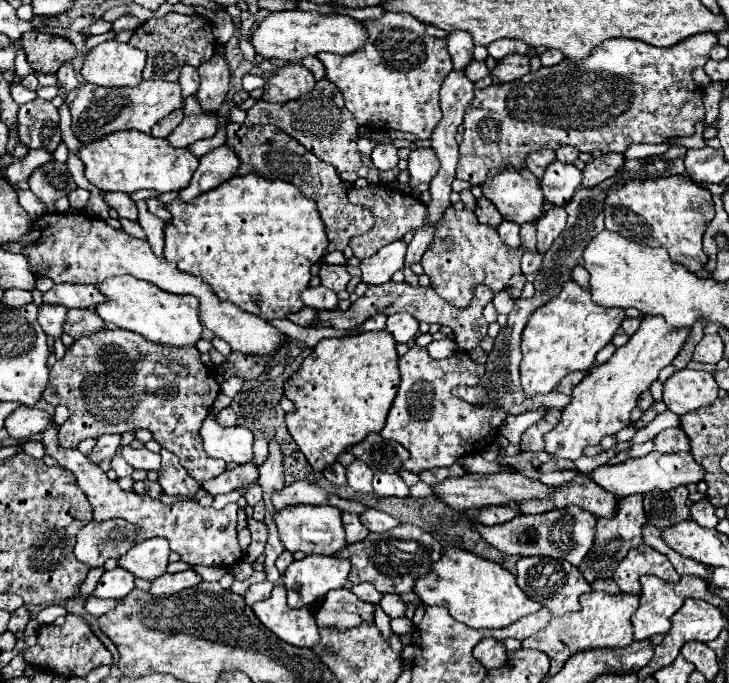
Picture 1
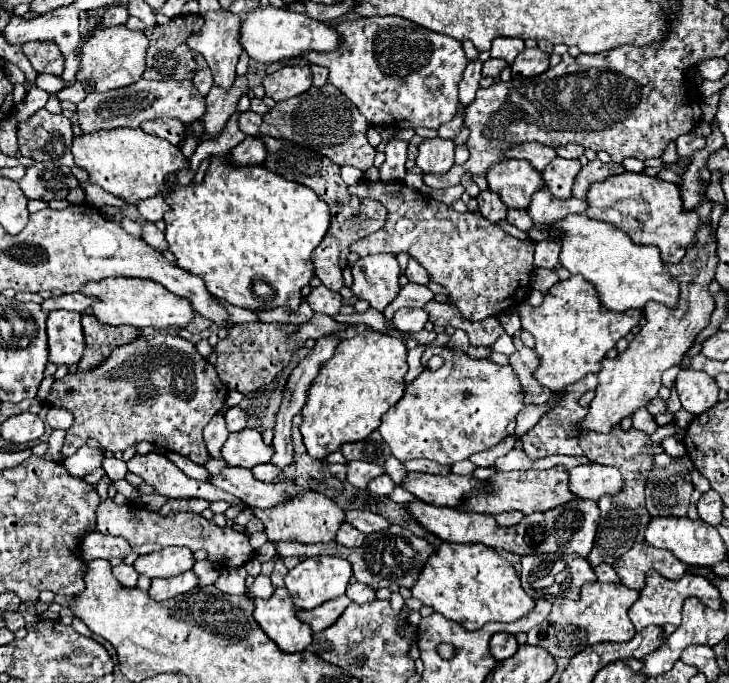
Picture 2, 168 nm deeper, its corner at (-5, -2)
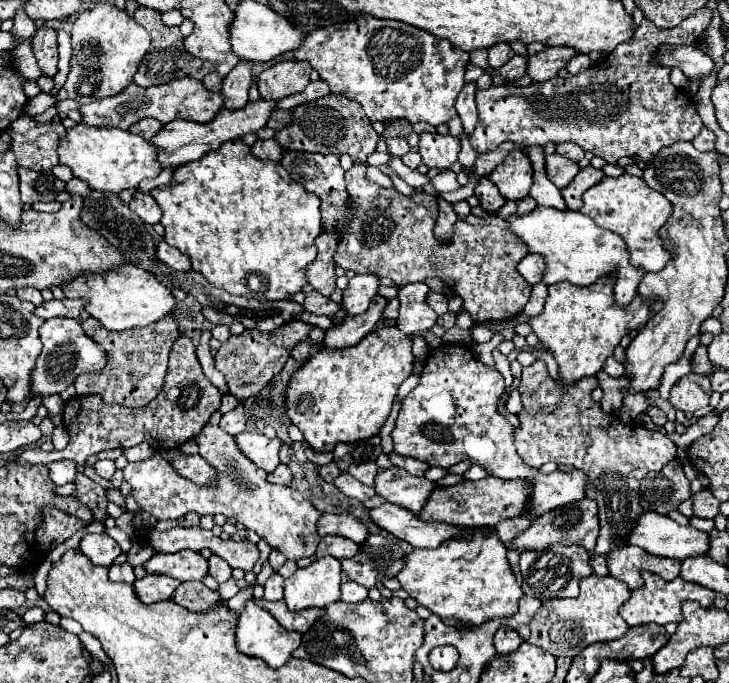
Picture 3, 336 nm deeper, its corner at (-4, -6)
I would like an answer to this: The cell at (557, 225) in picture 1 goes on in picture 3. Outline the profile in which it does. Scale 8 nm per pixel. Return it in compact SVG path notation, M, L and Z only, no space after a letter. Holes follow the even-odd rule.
M527 254L527 256L517 264L517 272L519 272L529 284L541 282L543 270L545 270L545 262L543 262L543 258L539 258L537 254Z

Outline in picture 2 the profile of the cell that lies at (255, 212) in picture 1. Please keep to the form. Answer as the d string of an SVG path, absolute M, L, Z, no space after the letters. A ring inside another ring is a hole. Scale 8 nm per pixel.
M228 154L226 156L212 156L210 158L210 166L204 174L204 180L200 184L188 184L188 186L180 186L176 182L168 182L170 192L166 194L166 204L170 206L170 212L164 214L164 222L166 222L166 240L170 246L170 252L176 256L178 266L184 268L190 274L196 274L204 280L206 288L210 294L216 294L218 298L240 306L240 308L248 308L248 310L272 310L276 306L288 306L290 310L296 310L302 302L302 294L300 290L304 286L310 284L310 280L314 278L314 264L312 264L312 250L322 242L330 222L328 222L328 206L304 184L296 184L290 182L286 178L280 178L280 174L270 172L264 166L232 166L232 162L228 162Z

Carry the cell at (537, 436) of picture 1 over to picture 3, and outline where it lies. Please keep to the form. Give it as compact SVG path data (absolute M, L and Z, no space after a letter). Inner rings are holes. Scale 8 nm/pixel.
M535 360L531 366L523 368L521 376L521 400L523 400L523 412L519 414L521 428L515 430L515 446L523 462L531 468L539 468L545 462L557 462L567 464L573 468L581 468L589 476L587 496L593 498L599 506L599 522L601 522L601 534L597 538L597 546L593 556L609 554L615 548L627 546L627 538L631 530L635 528L639 516L645 512L643 506L639 506L639 482L649 472L659 472L671 458L677 456L677 446L661 432L649 432L639 422L621 422L615 414L605 414L597 402L591 400L591 392L599 388L597 378L581 378L573 386L557 386L555 380L549 376L545 362Z

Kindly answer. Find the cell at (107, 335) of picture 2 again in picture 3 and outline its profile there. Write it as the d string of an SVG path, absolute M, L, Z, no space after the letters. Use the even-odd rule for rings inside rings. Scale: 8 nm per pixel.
M167 316L139 330L123 330L123 332L111 332L103 328L95 318L87 318L81 324L85 334L91 336L107 352L107 366L103 370L81 374L79 378L75 378L73 386L77 390L77 396L99 394L107 404L125 404L131 408L149 404L163 386L167 356L173 342L179 338L175 316Z

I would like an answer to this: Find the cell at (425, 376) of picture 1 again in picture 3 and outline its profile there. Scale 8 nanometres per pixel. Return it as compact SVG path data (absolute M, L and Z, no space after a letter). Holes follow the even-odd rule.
M441 344L431 350L419 384L403 400L403 408L395 420L391 432L393 454L411 456L427 462L429 466L451 468L461 460L469 460L487 468L493 476L513 480L525 478L535 484L527 518L537 518L553 508L579 502L585 498L587 474L581 470L571 472L551 472L541 474L539 470L527 466L515 450L515 428L505 416L497 412L497 402L505 392L505 380L495 366L483 364L471 348L461 348L459 344Z

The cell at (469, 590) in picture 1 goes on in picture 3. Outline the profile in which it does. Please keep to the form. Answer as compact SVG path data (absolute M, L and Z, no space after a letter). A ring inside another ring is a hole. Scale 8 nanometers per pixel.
M477 534L469 540L447 540L433 550L413 550L407 554L407 564L403 572L397 574L401 588L409 592L421 606L437 614L447 626L471 628L481 626L493 618L507 618L519 610L519 598L523 590L519 588L507 556L507 548L499 542L497 534L483 538Z

